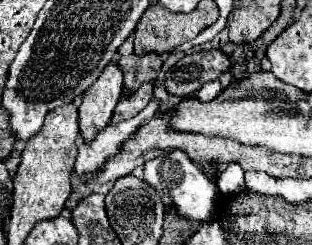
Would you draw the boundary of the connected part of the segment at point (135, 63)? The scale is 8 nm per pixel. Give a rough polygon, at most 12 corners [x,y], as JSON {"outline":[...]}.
{"outline":[[156,52],[118,60],[124,86],[136,90],[154,82],[162,68]]}

